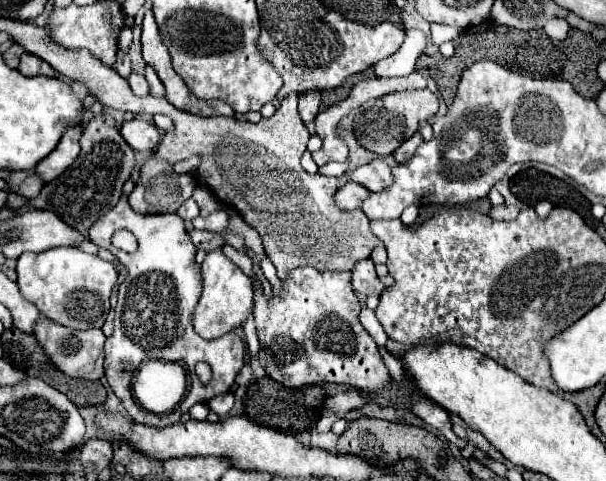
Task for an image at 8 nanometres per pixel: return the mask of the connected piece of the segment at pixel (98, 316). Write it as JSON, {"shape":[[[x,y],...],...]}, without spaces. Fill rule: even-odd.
{"shape":[[[66,246],[50,248],[40,254],[22,254],[18,258],[16,272],[20,294],[30,300],[42,316],[74,330],[102,328],[110,312],[110,290],[118,278],[118,270],[112,262],[86,254],[76,246]]]}

